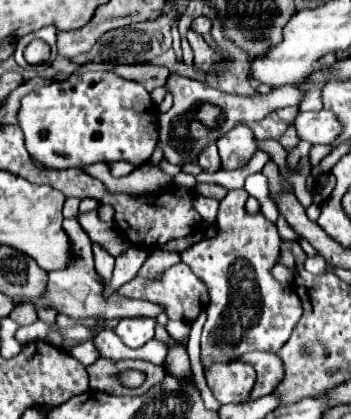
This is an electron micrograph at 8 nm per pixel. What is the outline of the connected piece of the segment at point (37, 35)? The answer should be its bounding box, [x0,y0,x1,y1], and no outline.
[31,25,57,61]

